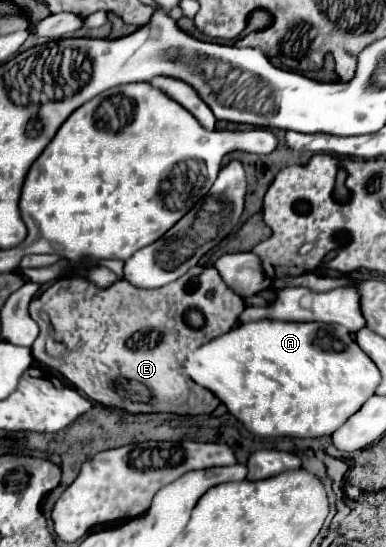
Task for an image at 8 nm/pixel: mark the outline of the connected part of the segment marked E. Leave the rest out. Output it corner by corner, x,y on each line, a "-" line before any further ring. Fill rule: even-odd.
195,266
183,278
159,288
159,290
139,290
131,286
127,280
117,280
113,286
99,288
91,284
85,276
69,276
59,278
53,286
49,286
41,296
31,300
29,312
35,322
39,322
39,310
45,310
55,328
55,336
63,342
69,352
63,358
49,358
43,346
43,330
39,338
31,346
31,354
37,362
61,372
61,376
73,384
79,392
83,392
89,400
99,402
103,406
121,408
125,412
139,412
139,404
155,404
155,408
167,408
167,404
175,404
175,414
211,414
219,400
211,392
203,392
197,388
191,378
183,370
185,346
201,346
237,326
241,312
245,310
245,302
233,290
225,286
219,272
209,266
-
213,290
215,296
207,298
205,294
-
191,312
199,312
203,316
203,324
193,326
189,320

